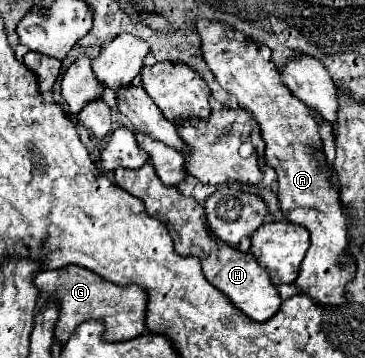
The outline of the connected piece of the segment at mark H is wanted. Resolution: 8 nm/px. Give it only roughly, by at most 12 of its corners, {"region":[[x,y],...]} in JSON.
{"region":[[152,164],[116,168],[122,190],[176,230],[176,254],[250,320],[282,300],[250,252],[216,242],[204,210]]}

